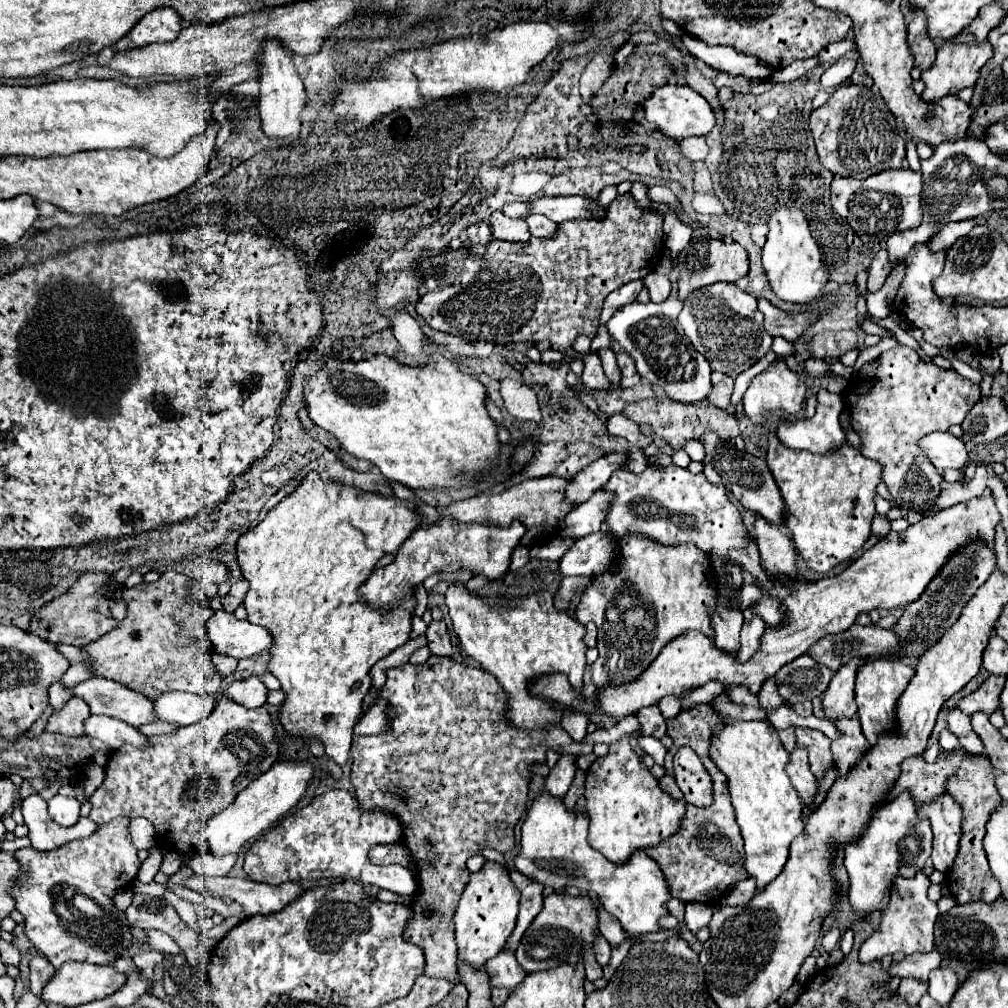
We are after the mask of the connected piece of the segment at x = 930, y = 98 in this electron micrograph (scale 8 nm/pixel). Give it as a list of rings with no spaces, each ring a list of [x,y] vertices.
[[[948,39],[936,53],[936,61],[930,69],[922,71],[922,81],[926,83],[926,89],[922,93],[922,101],[926,103],[938,103],[944,95],[956,95],[966,87],[974,87],[978,81],[980,69],[986,65],[986,61],[992,57],[992,47],[988,41],[980,45],[964,45],[956,43],[954,39]]]

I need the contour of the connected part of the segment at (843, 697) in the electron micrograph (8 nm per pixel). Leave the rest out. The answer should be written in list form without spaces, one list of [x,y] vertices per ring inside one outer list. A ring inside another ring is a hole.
[[[858,657],[856,661],[848,661],[846,665],[842,665],[834,673],[834,677],[832,677],[832,681],[830,681],[830,685],[828,685],[828,689],[826,689],[824,697],[822,697],[824,711],[826,711],[826,715],[830,719],[836,719],[836,717],[854,717],[856,715],[856,701],[854,701],[854,697],[856,697],[854,695],[856,673],[858,673],[858,669],[866,661],[868,659]]]

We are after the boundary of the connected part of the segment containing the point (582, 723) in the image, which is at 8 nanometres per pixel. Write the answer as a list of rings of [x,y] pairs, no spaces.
[[[572,713],[568,721],[570,721],[570,723],[564,723],[564,721],[562,721],[562,727],[566,729],[566,733],[568,733],[574,741],[580,743],[580,741],[586,737],[588,715],[584,715],[584,713]]]

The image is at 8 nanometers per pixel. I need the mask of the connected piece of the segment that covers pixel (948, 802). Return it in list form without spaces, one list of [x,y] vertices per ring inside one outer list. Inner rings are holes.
[[[946,793],[932,803],[918,805],[918,813],[924,815],[932,823],[934,831],[934,849],[932,863],[940,873],[948,873],[952,861],[956,861],[956,851],[960,847],[962,833],[962,809],[960,805]]]

